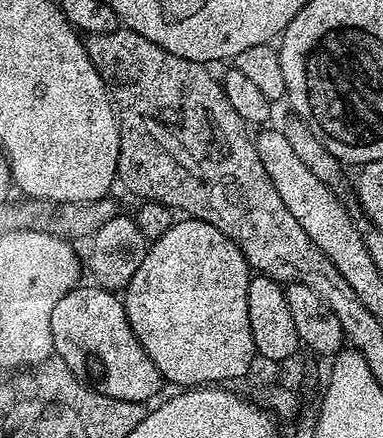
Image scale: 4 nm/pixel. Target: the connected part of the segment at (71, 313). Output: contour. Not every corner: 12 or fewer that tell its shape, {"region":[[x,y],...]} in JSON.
{"region":[[79,284],[52,308],[54,354],[98,389],[149,403],[164,379],[125,301]]}

